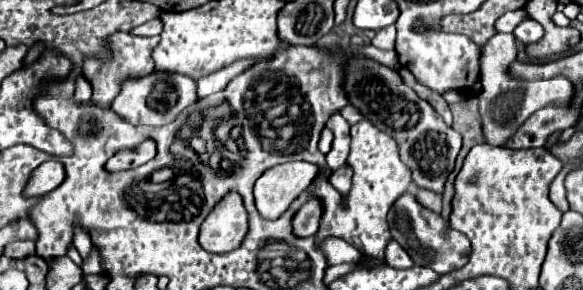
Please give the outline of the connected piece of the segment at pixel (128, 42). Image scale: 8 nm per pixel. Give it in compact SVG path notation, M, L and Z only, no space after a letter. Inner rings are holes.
M115 33L109 38L109 46L113 52L111 61L100 62L94 59L86 59L83 64L83 74L91 81L93 85L93 101L95 105L101 105L101 109L111 109L113 97L120 92L123 81L129 77L145 77L149 73L153 73L153 59L151 53L153 48L160 41L160 36L137 37L137 35L129 35L129 33ZM141 51L141 55L139 55Z

